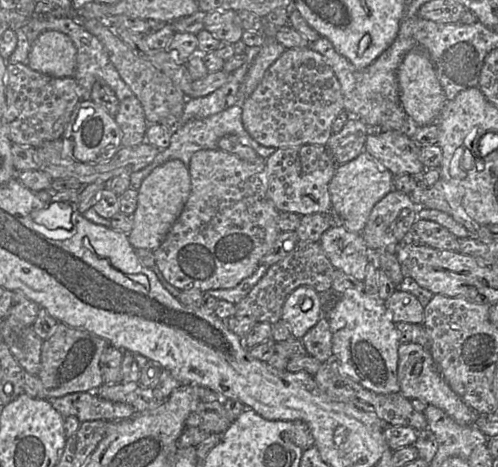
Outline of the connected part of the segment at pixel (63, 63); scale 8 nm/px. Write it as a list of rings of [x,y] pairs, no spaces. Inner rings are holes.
[[[44,31],[32,42],[26,64],[51,77],[72,77],[76,67],[76,48],[64,33]]]

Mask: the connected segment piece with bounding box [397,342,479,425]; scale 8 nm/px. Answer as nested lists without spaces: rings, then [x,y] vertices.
[[[408,342],[400,344],[398,356],[397,378],[400,393],[404,397],[410,400],[418,399],[428,405],[438,407],[461,425],[475,424],[479,414],[464,403],[451,389],[437,369],[429,350],[420,344]]]

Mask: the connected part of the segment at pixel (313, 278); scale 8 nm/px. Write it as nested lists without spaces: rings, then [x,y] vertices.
[[[298,241],[295,248],[282,260],[269,267],[266,274],[253,289],[237,304],[235,317],[250,317],[256,321],[275,324],[281,319],[287,297],[300,286],[309,286],[319,294],[329,294],[336,269],[320,245],[320,242]]]

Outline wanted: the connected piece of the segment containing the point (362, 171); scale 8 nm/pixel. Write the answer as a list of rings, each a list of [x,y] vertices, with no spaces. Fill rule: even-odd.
[[[366,151],[337,166],[329,184],[333,221],[353,233],[362,233],[374,205],[393,190],[394,176]]]

